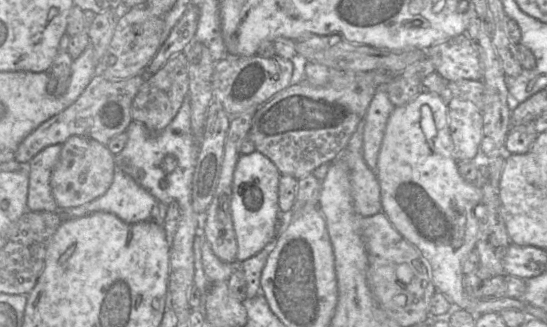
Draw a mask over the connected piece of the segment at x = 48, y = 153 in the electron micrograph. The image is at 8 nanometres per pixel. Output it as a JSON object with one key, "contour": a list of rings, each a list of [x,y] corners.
{"contour":[[[62,144],[45,147],[28,163],[29,211],[58,212],[59,208],[51,188],[51,175],[59,160]]]}

